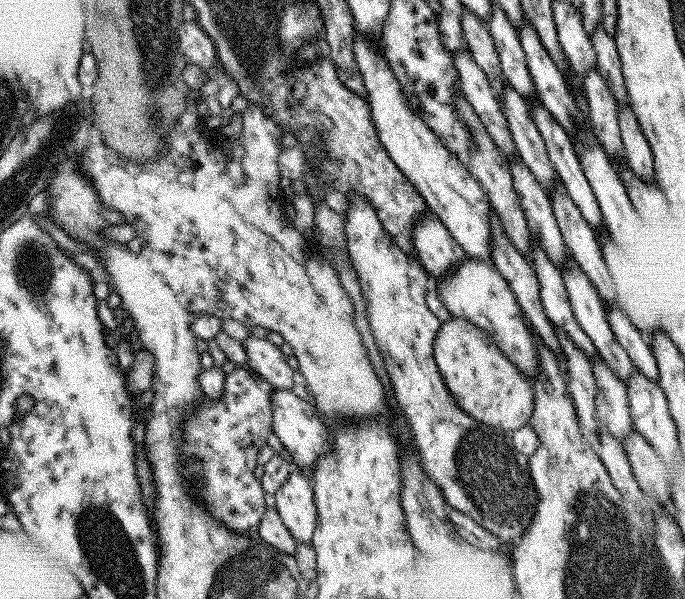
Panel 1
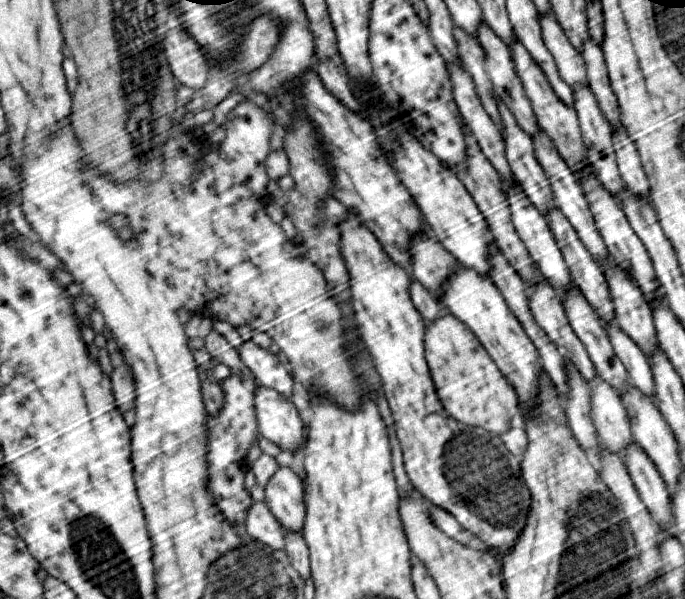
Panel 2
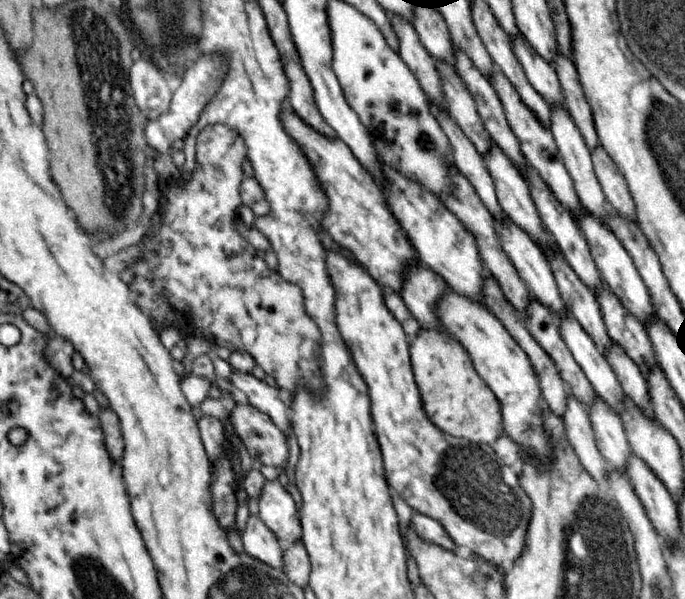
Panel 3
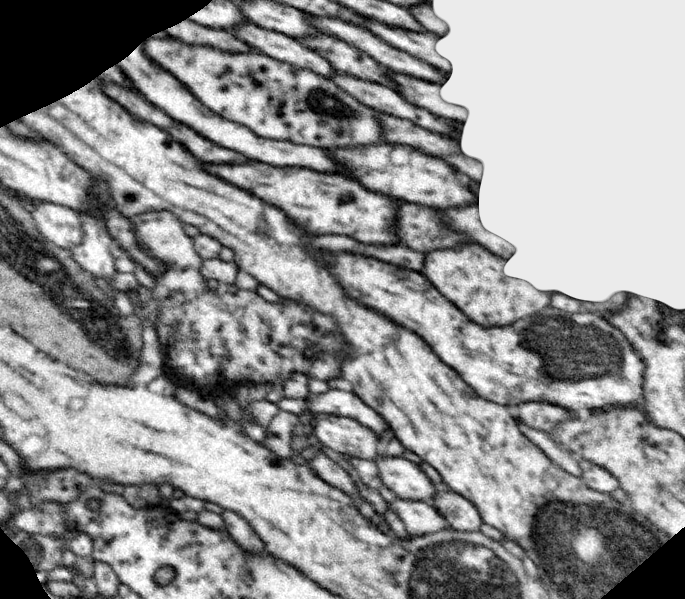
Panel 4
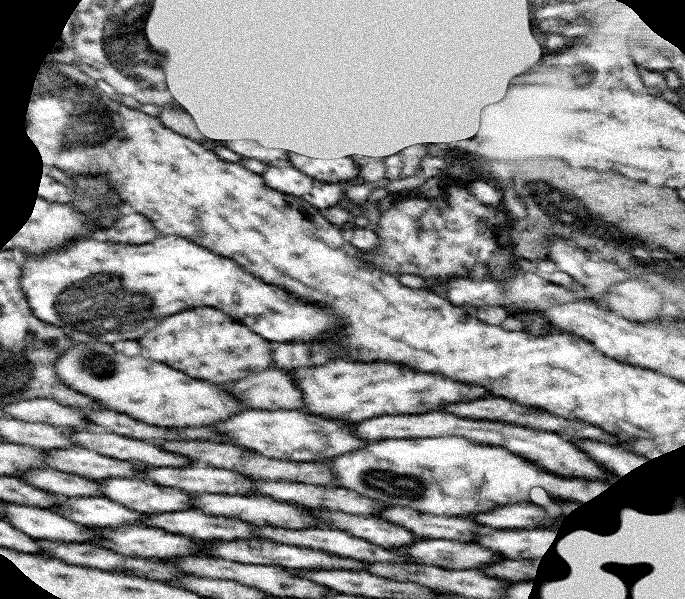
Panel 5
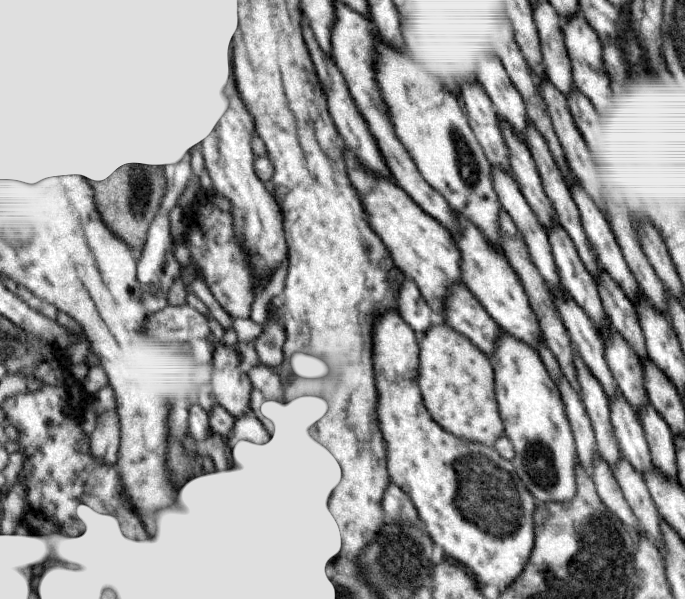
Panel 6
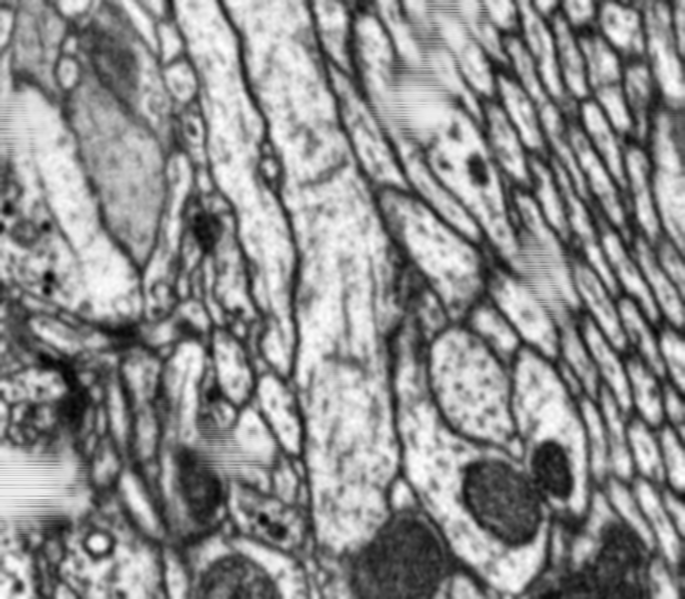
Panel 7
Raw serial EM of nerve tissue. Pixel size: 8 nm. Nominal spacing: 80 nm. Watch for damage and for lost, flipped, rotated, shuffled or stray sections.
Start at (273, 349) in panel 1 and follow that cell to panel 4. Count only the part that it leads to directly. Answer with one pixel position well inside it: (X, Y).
(345, 403)

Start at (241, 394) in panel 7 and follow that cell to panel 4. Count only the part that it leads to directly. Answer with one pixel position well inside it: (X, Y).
(348, 435)

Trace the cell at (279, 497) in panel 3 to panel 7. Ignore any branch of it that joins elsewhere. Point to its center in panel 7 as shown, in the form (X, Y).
(253, 434)

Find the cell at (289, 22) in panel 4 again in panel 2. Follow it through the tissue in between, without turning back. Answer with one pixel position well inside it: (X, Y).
(462, 5)

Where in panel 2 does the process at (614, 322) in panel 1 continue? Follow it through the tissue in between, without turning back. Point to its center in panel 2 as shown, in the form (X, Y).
(636, 363)

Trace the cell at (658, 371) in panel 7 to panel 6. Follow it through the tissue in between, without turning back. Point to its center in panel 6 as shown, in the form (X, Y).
(619, 309)

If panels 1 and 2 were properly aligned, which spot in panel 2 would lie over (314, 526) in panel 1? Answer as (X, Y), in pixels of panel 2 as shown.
(308, 528)

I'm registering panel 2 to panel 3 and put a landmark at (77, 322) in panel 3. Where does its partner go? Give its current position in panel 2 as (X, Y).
(92, 287)

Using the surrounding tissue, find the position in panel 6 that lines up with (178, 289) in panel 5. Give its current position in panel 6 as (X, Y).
(429, 440)

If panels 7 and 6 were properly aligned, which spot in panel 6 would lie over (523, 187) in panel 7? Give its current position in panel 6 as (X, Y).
(512, 187)

